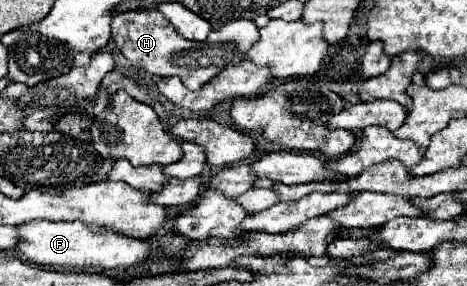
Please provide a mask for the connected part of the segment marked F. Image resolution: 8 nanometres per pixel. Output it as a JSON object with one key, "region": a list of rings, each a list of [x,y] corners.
{"region":[[[32,221],[20,225],[20,243],[18,249],[22,255],[32,263],[42,265],[60,265],[60,267],[102,267],[102,269],[116,269],[116,267],[130,267],[148,259],[152,247],[144,239],[126,237],[122,233],[114,233],[110,229],[92,231],[90,225],[84,221]]]}

